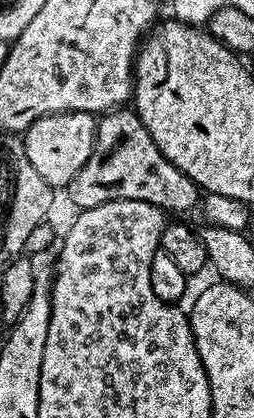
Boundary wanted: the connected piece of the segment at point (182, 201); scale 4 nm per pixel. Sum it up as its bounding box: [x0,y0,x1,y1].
[67,107,199,214]

